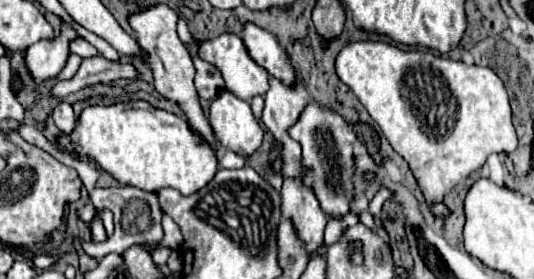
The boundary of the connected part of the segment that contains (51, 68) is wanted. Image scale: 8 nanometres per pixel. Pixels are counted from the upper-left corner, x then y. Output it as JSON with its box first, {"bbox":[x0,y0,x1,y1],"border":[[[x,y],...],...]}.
{"bbox":[25,25,75,83],"border":[[[63,25],[63,31],[53,41],[39,41],[25,51],[25,67],[35,83],[57,77],[69,57],[69,41],[75,39],[75,31]]]}

